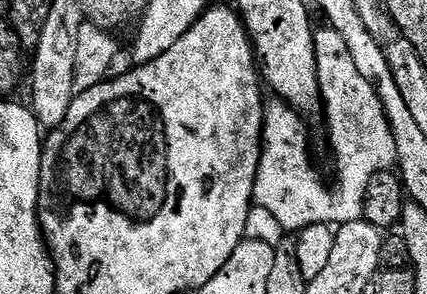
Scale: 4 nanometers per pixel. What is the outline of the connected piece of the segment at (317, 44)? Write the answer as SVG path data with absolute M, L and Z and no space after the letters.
M326 25L314 32L314 48L316 49L316 69L318 70L318 89L322 94L322 107L326 111L326 127L330 130L330 147L334 150L334 159L338 162L338 184L334 191L322 184L320 176L314 172L310 164L310 151L306 148L306 131L302 128L303 120L299 112L281 101L267 102L262 117L262 160L254 182L254 203L268 209L279 221L286 233L299 233L305 227L320 225L341 225L362 219L362 202L364 189L368 189L368 181L376 173L391 170L397 164L395 142L392 141L390 126L386 114L374 86L360 77L352 57L348 53L348 45L344 45L344 37L336 33L333 27Z

